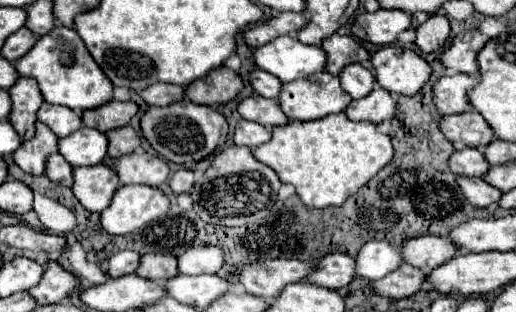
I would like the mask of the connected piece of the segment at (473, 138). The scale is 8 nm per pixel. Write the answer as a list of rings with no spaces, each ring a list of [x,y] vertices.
[[[468,110],[464,114],[452,114],[444,116],[440,124],[444,136],[448,136],[450,142],[462,142],[462,144],[490,144],[496,136],[492,128],[486,124],[486,120],[474,112]]]

